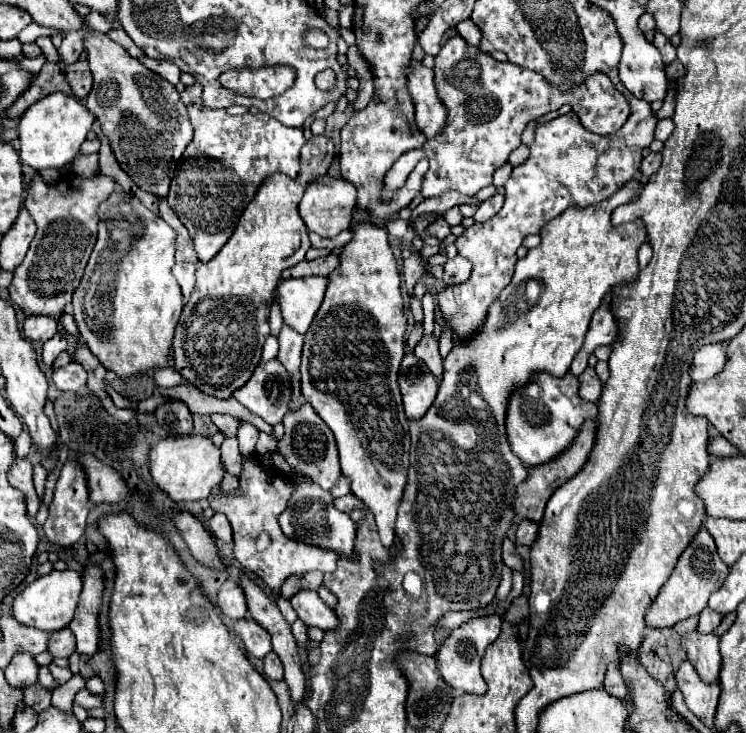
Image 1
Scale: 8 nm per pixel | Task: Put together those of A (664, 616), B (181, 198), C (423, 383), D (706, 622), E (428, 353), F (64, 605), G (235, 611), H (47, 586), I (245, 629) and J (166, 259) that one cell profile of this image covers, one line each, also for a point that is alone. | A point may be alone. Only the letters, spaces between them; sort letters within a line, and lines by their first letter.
A
B
C
D
E
F H
G
I
J

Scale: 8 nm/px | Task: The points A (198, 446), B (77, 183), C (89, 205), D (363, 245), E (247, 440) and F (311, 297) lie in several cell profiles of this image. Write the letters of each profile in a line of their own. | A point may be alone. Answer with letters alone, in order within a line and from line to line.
A
B C
D
E
F

